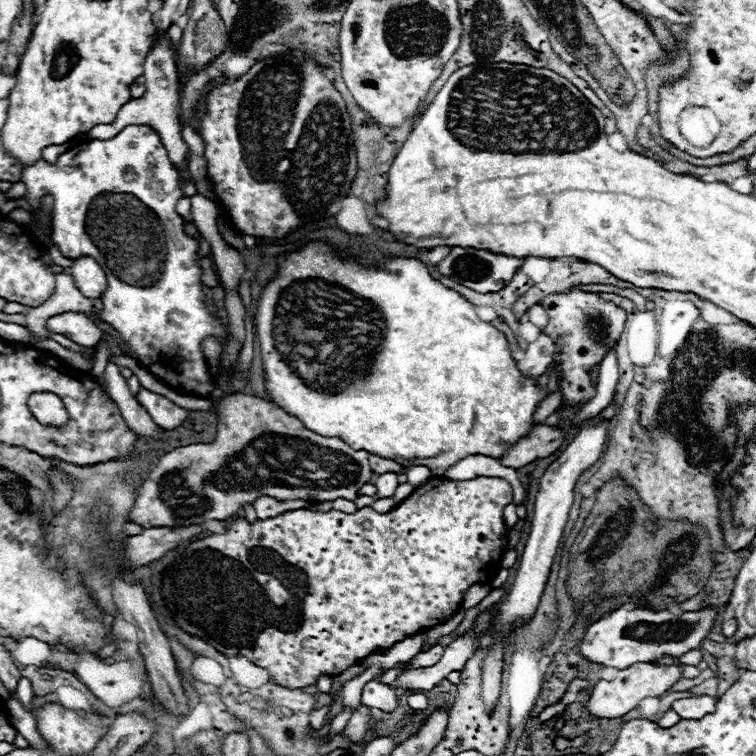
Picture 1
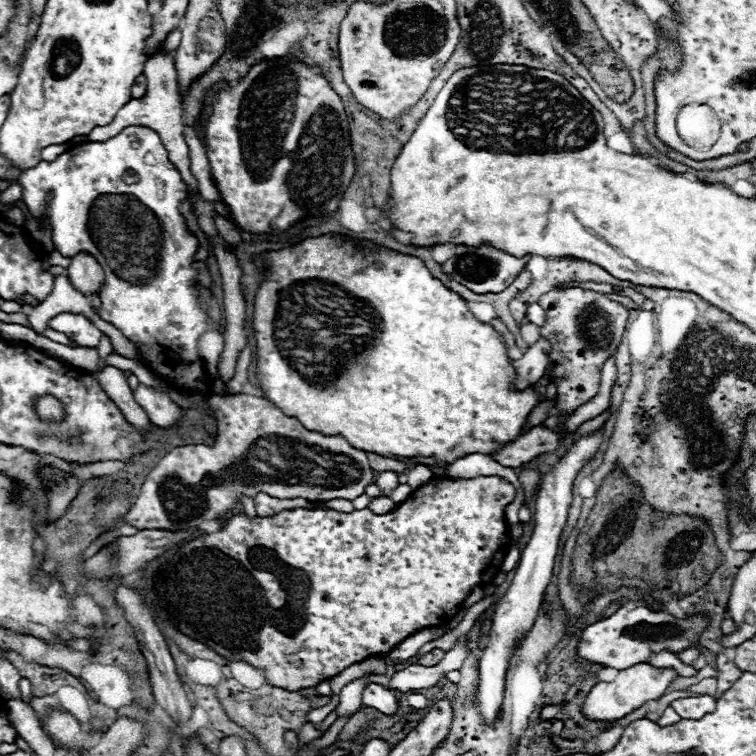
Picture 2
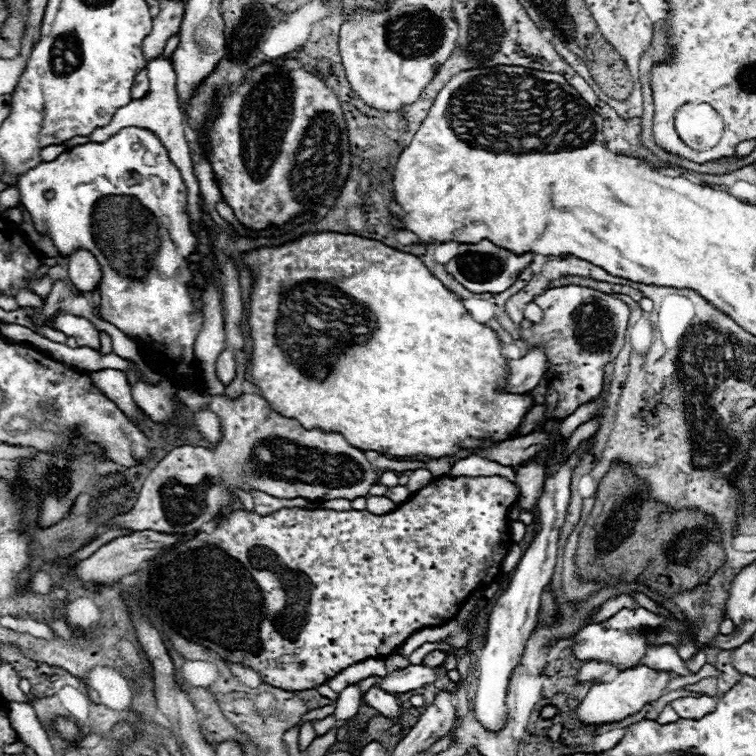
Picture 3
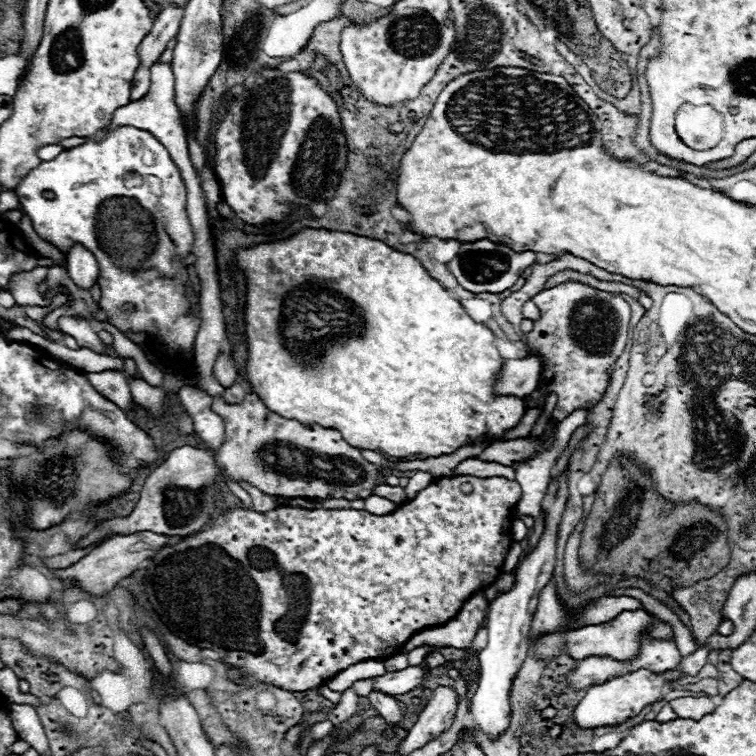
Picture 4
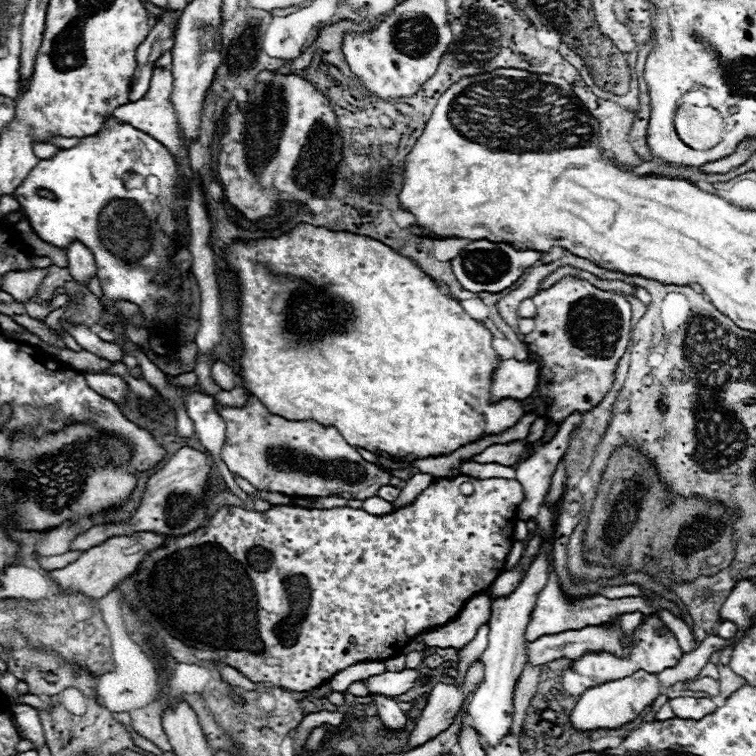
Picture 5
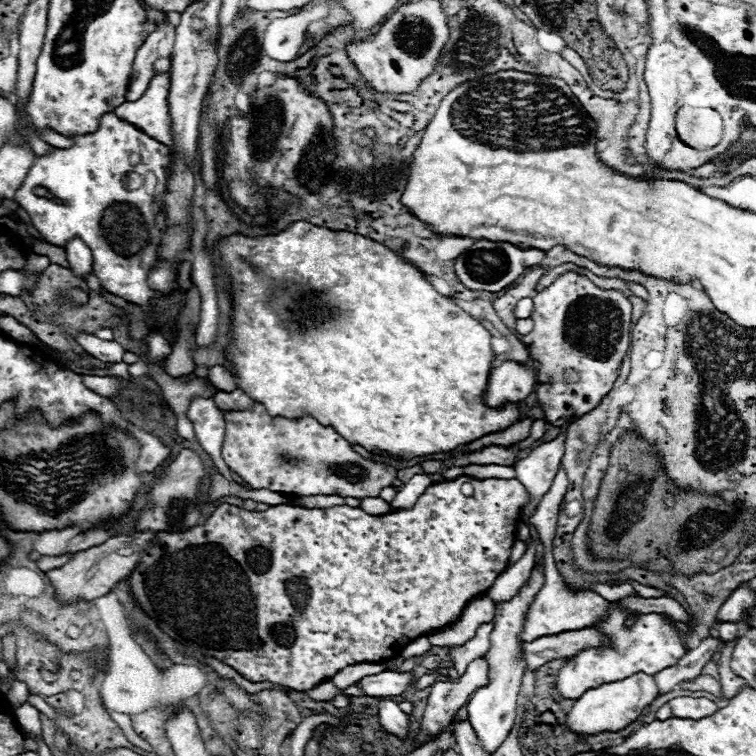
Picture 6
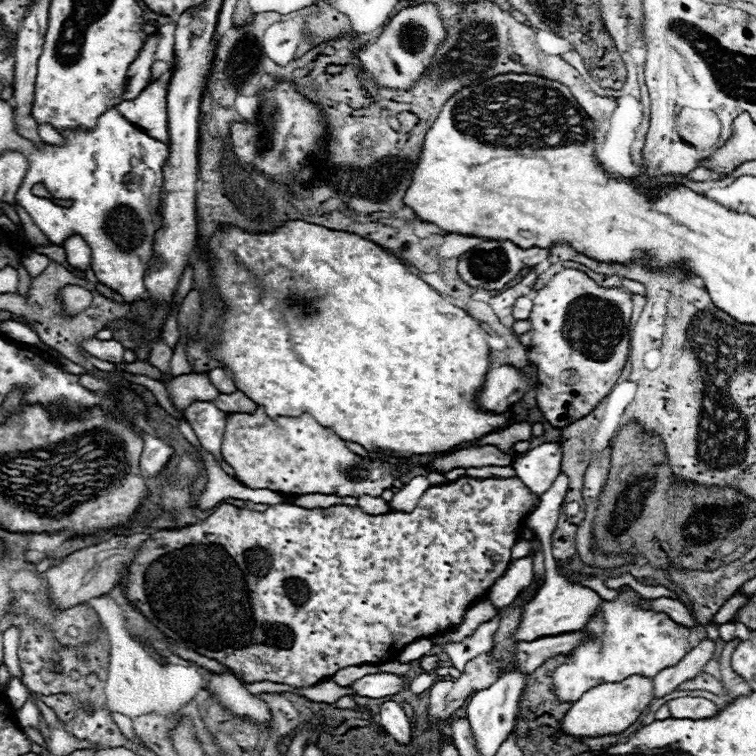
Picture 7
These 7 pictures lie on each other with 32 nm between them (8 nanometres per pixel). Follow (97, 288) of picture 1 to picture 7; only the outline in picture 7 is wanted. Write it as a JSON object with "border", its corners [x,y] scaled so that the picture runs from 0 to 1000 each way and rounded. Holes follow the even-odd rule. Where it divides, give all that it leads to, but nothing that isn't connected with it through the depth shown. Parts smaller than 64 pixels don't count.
{"border":[[[95,310],[93,315],[85,317],[82,328],[87,331],[90,349],[93,349],[95,354],[111,360],[111,357],[119,352],[119,341],[122,341],[122,336],[119,336],[119,328],[116,328],[116,323],[114,323],[114,317],[111,317],[108,312]]]}

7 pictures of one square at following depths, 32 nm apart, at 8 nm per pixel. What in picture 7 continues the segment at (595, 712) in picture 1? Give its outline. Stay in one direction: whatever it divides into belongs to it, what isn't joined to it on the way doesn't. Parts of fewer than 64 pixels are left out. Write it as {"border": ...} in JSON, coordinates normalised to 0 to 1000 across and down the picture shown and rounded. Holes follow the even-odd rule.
{"border":[[[836,894],[823,902],[791,905],[780,910],[778,915],[772,915],[770,923],[757,931],[741,963],[746,971],[762,974],[762,976],[767,974],[791,976],[791,974],[804,974],[804,971],[823,971],[831,960],[836,960],[844,952],[844,947],[854,939],[860,926],[862,926],[862,899],[860,897]],[[783,937],[788,944],[783,944]]]}

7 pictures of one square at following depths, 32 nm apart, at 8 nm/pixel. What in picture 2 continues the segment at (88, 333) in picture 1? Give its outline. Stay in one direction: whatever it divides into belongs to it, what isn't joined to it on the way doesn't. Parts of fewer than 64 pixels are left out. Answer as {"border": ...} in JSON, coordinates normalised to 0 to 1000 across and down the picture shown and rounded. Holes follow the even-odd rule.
{"border":[[[93,413],[77,415],[63,426],[63,431],[74,439],[85,439],[103,458],[114,460],[127,460],[135,444],[135,439],[108,415],[93,415]]]}

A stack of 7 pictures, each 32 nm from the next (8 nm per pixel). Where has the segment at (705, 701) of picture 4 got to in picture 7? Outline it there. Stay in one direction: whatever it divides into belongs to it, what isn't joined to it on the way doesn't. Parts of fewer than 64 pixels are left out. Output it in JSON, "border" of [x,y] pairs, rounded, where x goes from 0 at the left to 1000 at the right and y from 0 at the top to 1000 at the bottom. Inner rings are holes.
{"border":[[[894,923],[884,929],[886,947],[889,950],[915,950],[915,952],[929,952],[929,950],[942,950],[950,942],[950,934],[942,931],[934,923]]]}

